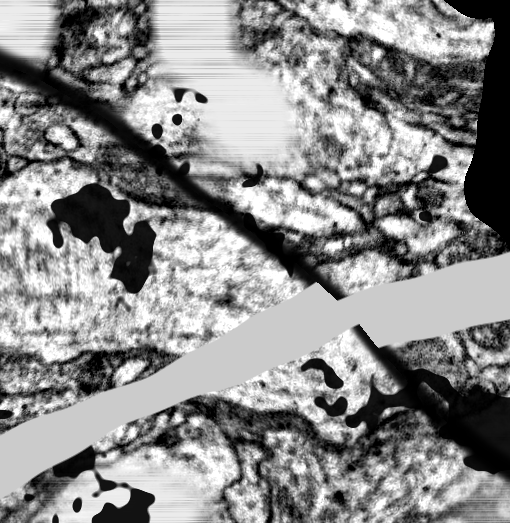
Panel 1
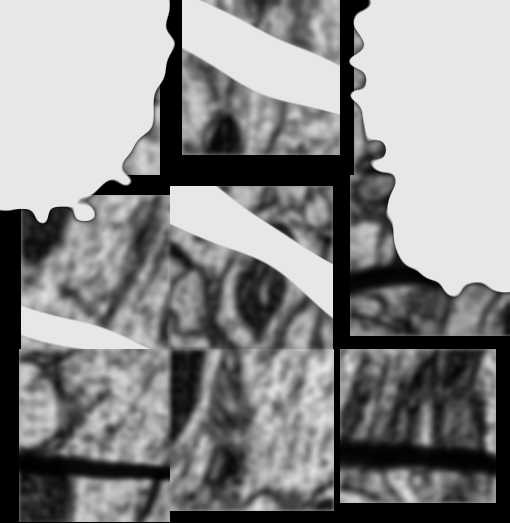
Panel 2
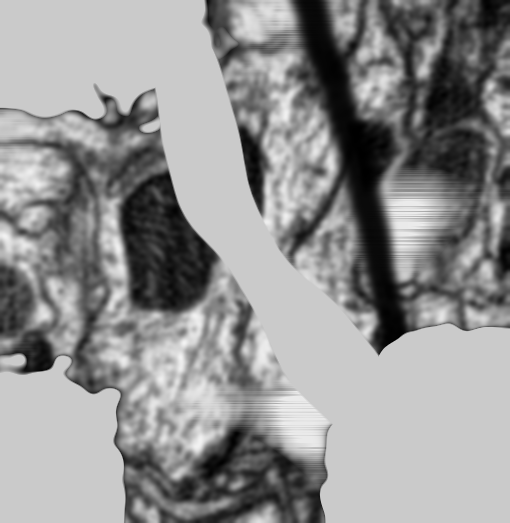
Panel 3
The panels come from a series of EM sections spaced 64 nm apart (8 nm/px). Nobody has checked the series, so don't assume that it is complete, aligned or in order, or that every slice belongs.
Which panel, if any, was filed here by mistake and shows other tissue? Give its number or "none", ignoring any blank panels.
1

